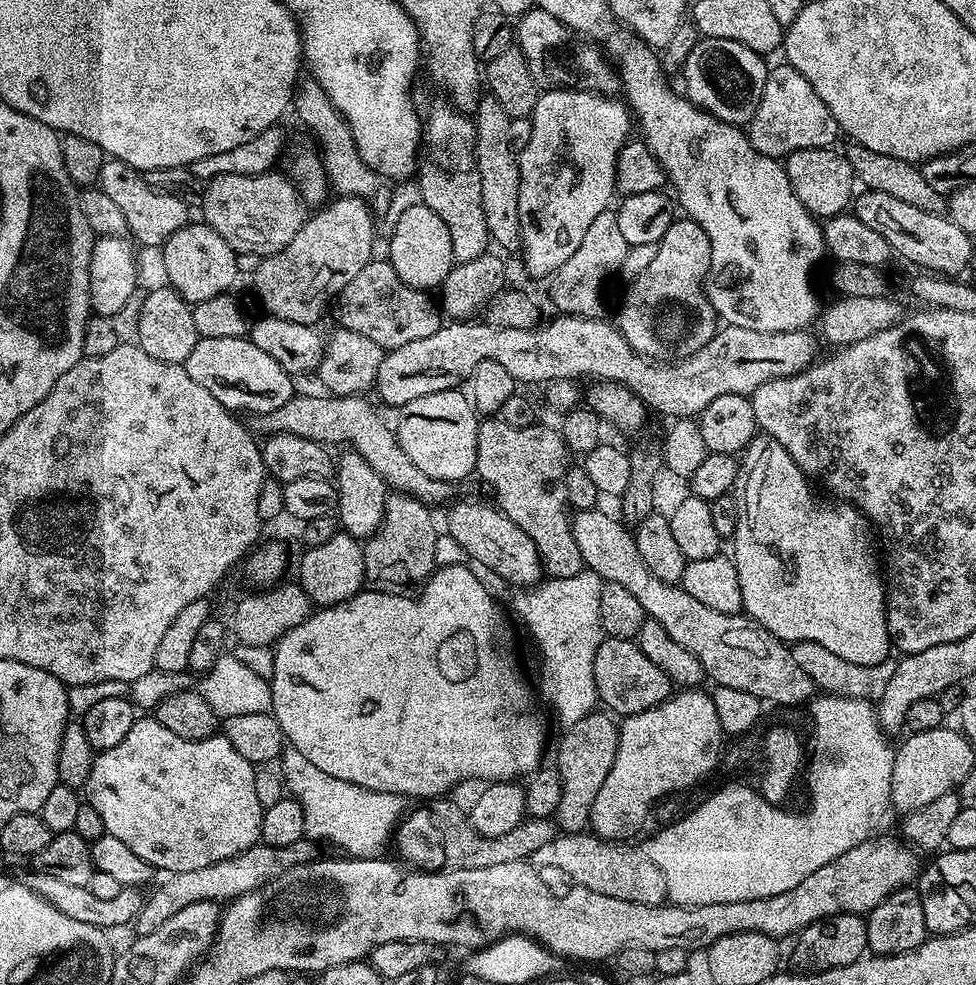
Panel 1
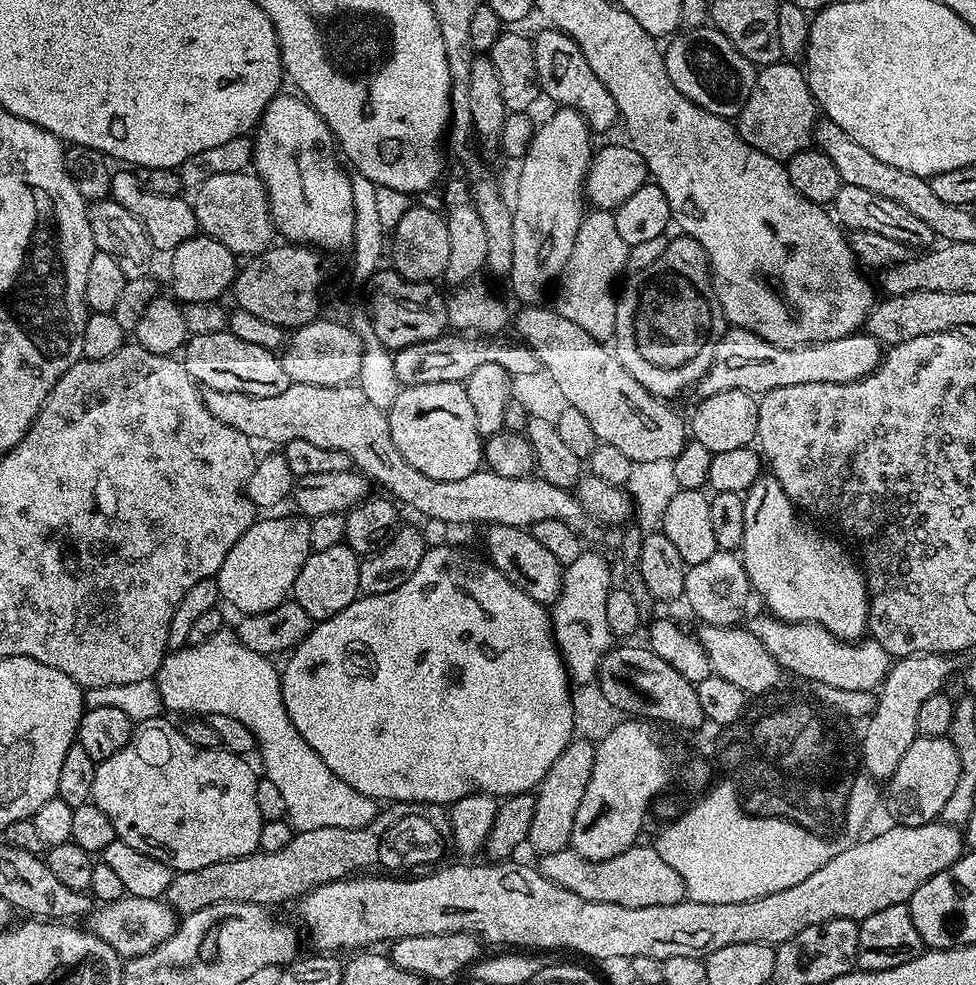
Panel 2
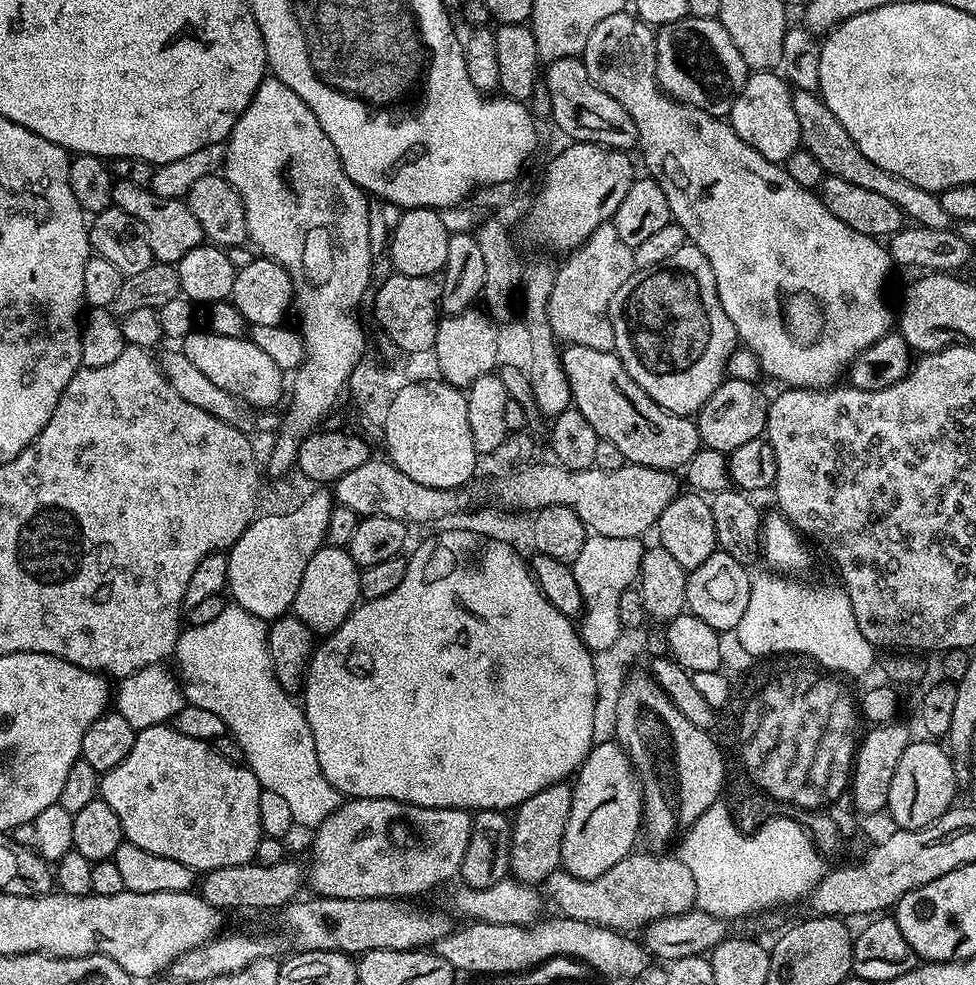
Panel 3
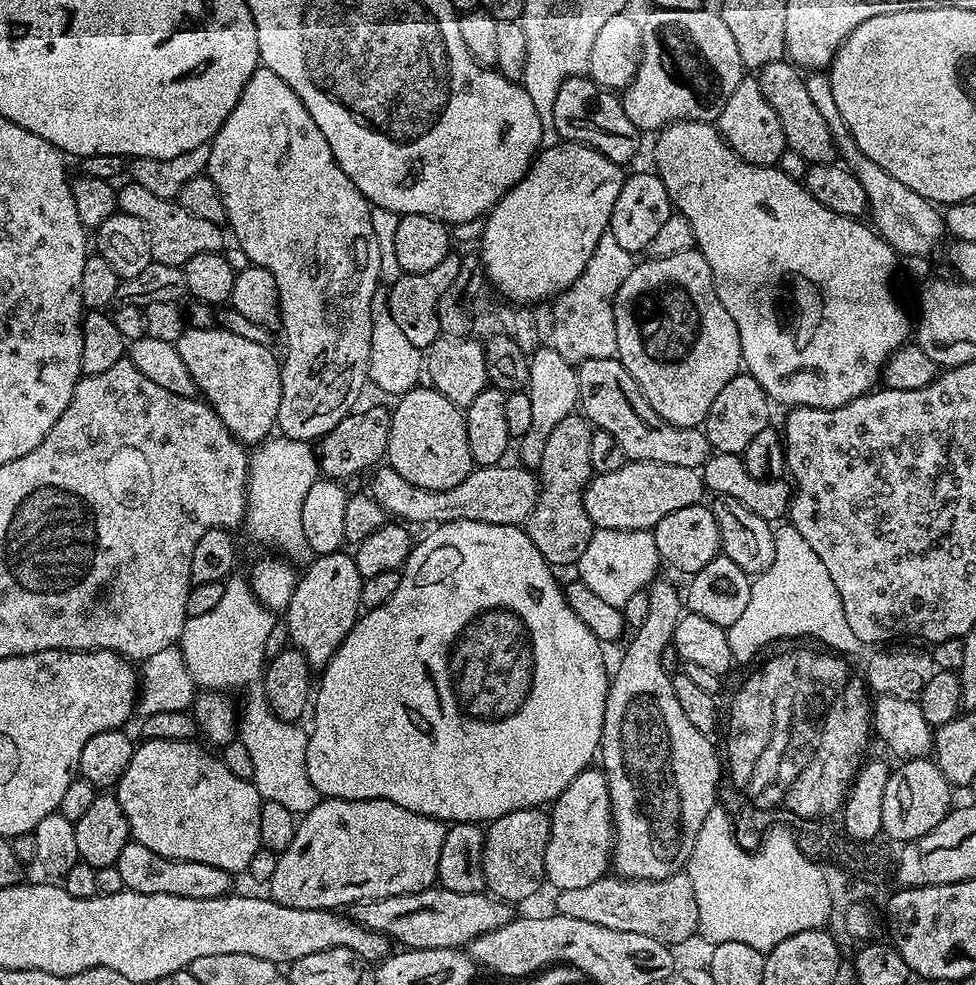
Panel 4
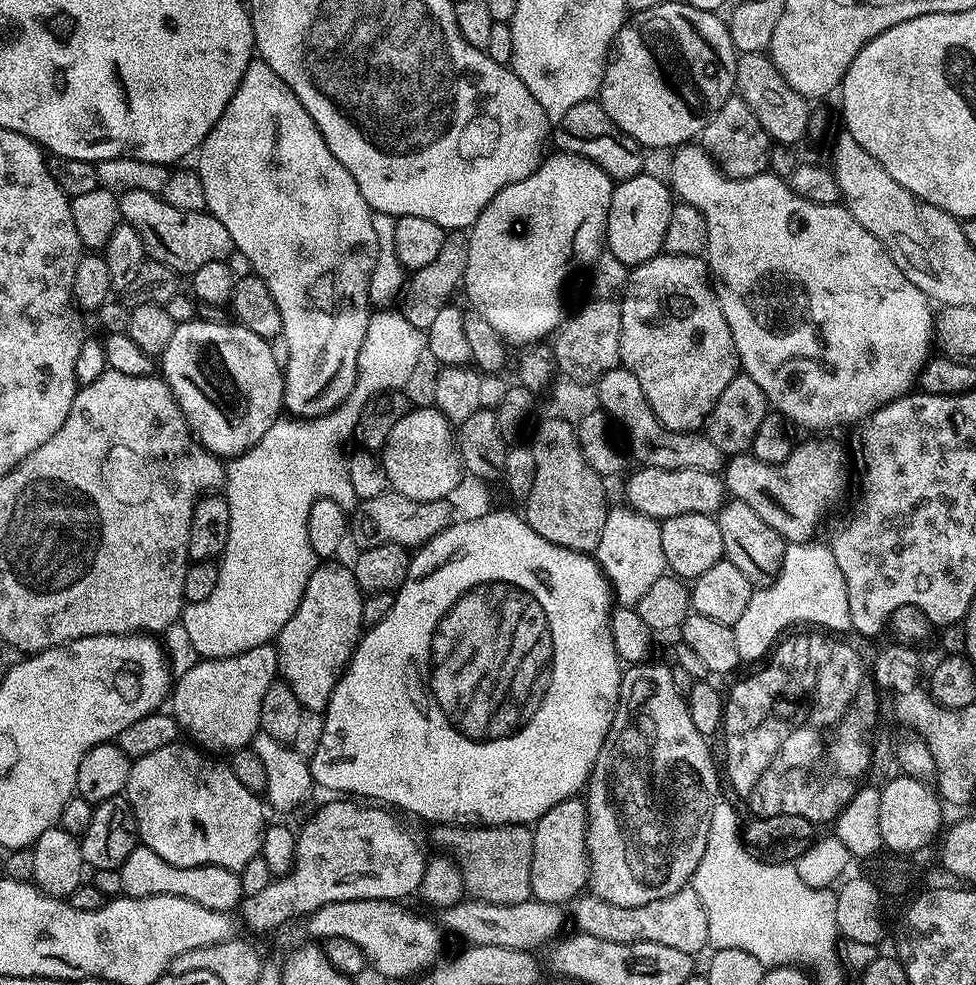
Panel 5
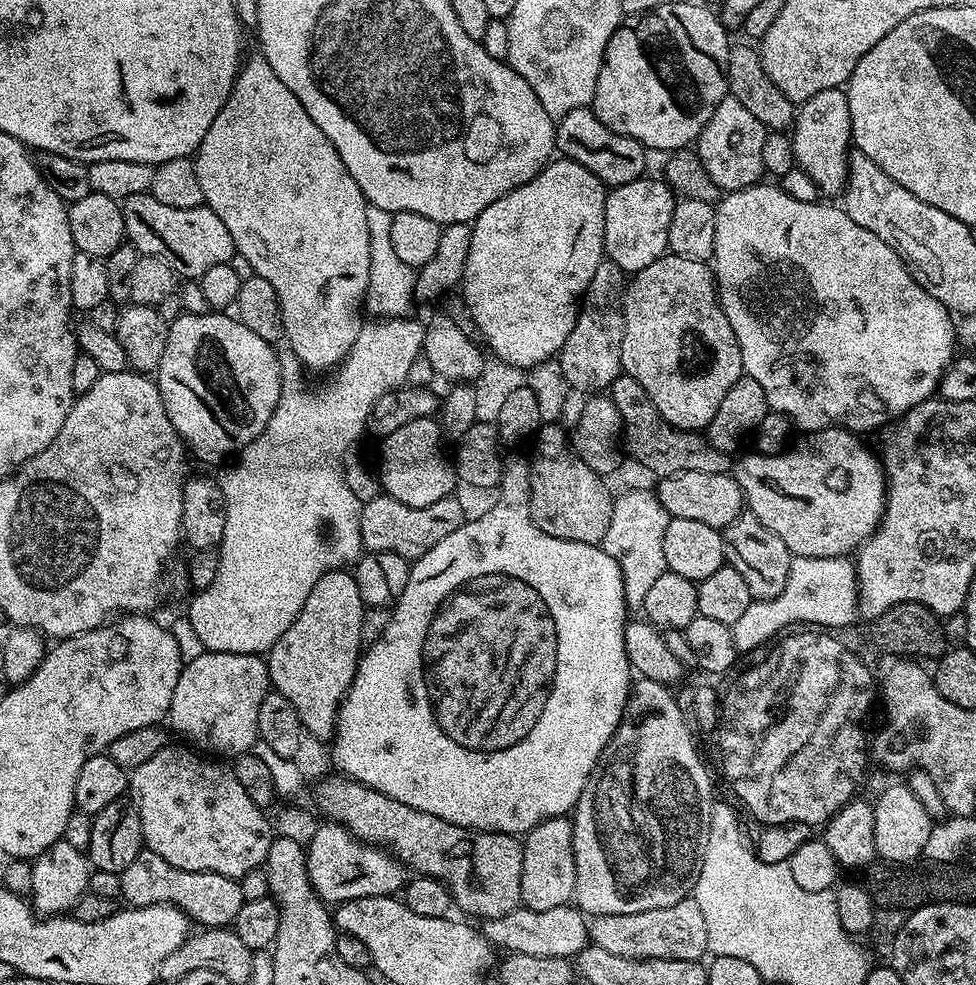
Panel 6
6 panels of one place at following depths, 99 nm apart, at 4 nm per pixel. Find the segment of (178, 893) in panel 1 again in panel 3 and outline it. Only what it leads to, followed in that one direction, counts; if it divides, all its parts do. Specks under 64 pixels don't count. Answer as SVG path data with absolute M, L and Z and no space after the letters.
M285 858L272 866L262 866L253 862L242 866L220 867L203 875L198 890L208 904L221 910L227 911L232 908L278 910L297 897L301 882L302 872L299 866L292 858Z

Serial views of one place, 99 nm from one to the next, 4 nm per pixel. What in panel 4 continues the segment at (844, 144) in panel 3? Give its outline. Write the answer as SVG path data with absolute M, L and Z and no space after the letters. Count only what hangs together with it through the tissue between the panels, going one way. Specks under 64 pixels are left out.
M782 59L759 69L758 79L762 94L766 94L766 102L774 106L774 114L778 114L778 122L782 122L785 145L791 151L802 154L809 164L833 163L838 156L836 143L830 134L830 126L826 126L826 118L822 118L818 106L814 106L806 90L806 79L801 69L787 59Z

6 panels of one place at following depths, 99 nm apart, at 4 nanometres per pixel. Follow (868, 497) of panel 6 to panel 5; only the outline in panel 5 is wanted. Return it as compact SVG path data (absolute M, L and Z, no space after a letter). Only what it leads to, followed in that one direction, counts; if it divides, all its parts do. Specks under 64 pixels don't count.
M818 440L797 443L790 458L781 464L767 464L757 456L727 457L722 469L722 479L727 495L746 502L766 526L774 526L786 542L802 544L813 539L812 508L824 508L842 488L844 460L830 444Z

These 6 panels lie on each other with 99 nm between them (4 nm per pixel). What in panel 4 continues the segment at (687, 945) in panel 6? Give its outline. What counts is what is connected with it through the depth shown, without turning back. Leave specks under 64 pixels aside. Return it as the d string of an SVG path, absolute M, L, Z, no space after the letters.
M687 871L661 880L626 880L606 874L598 882L590 882L590 886L559 890L555 895L555 911L559 915L578 918L578 922L594 922L594 926L606 926L606 930L646 934L669 946L686 943L697 935L700 927L698 898L694 898L694 886Z

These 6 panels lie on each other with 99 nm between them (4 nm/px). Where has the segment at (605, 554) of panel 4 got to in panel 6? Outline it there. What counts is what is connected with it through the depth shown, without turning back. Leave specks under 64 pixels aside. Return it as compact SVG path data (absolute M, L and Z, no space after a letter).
M624 492L615 497L610 518L610 530L602 547L618 562L624 583L624 602L629 609L643 609L650 585L668 571L666 554L662 554L662 538L666 538L666 526L670 517L660 504L660 497L652 492Z

